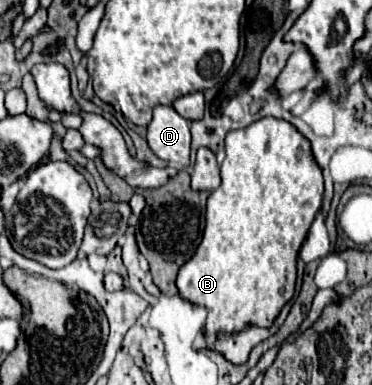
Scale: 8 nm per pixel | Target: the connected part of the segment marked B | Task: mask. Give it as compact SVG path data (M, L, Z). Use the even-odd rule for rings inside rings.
M263 118L257 120L255 124L243 128L243 130L231 130L225 138L225 150L227 156L221 164L221 186L207 198L207 212L205 212L205 232L203 232L203 240L197 246L195 254L185 262L185 266L181 266L177 276L177 290L181 294L181 298L185 298L187 302L195 304L195 306L203 306L207 308L207 320L205 320L205 334L235 334L241 332L245 326L253 324L253 326L261 326L261 328L269 328L275 318L279 316L281 308L293 298L295 292L295 276L297 276L297 254L299 248L307 236L309 226L313 224L317 212L321 210L321 198L323 198L323 176L319 166L315 164L311 150L309 150L309 142L285 120L277 120L277 118Z

